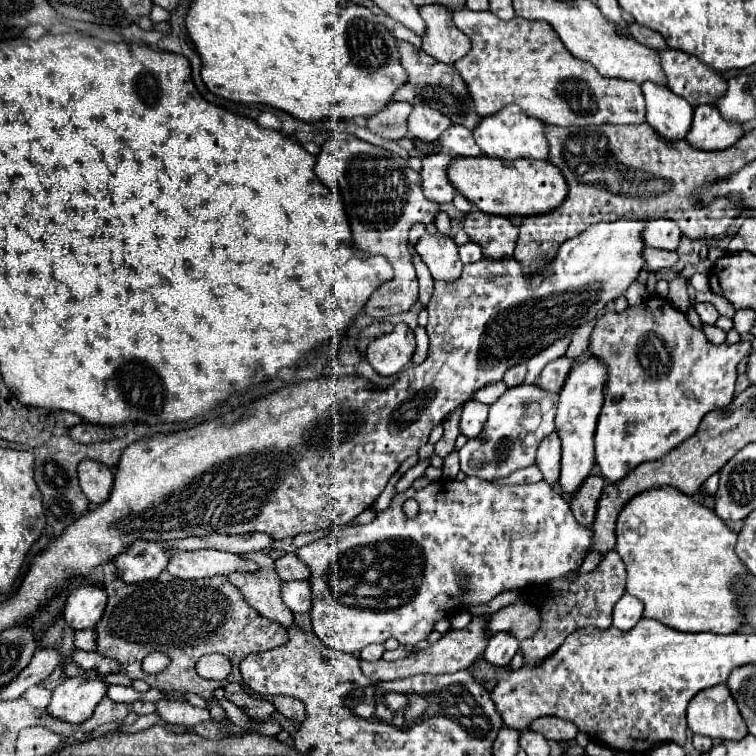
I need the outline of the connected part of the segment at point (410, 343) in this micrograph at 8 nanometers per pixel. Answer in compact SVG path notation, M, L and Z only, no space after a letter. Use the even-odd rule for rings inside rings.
M396 324L390 334L374 338L368 344L366 358L380 376L394 376L412 360L414 350L416 342L408 324Z

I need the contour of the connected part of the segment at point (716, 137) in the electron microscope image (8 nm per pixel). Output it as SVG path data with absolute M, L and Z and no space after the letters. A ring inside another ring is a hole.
M700 104L694 108L694 120L686 140L696 150L718 152L722 148L732 146L742 134L744 134L742 126L740 124L734 126L726 122L722 116L718 116L716 106Z

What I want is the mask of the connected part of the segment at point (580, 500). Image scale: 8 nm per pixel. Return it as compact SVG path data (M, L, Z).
M590 474L590 478L586 478L586 482L582 482L578 494L574 498L568 498L574 518L586 528L592 526L594 512L596 512L596 502L598 502L604 486L606 486L606 480L602 476Z

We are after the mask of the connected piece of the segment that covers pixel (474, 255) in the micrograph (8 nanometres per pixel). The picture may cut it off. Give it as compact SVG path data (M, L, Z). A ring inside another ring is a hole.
M476 242L460 246L460 260L462 260L462 264L470 264L470 262L482 260L482 248Z

